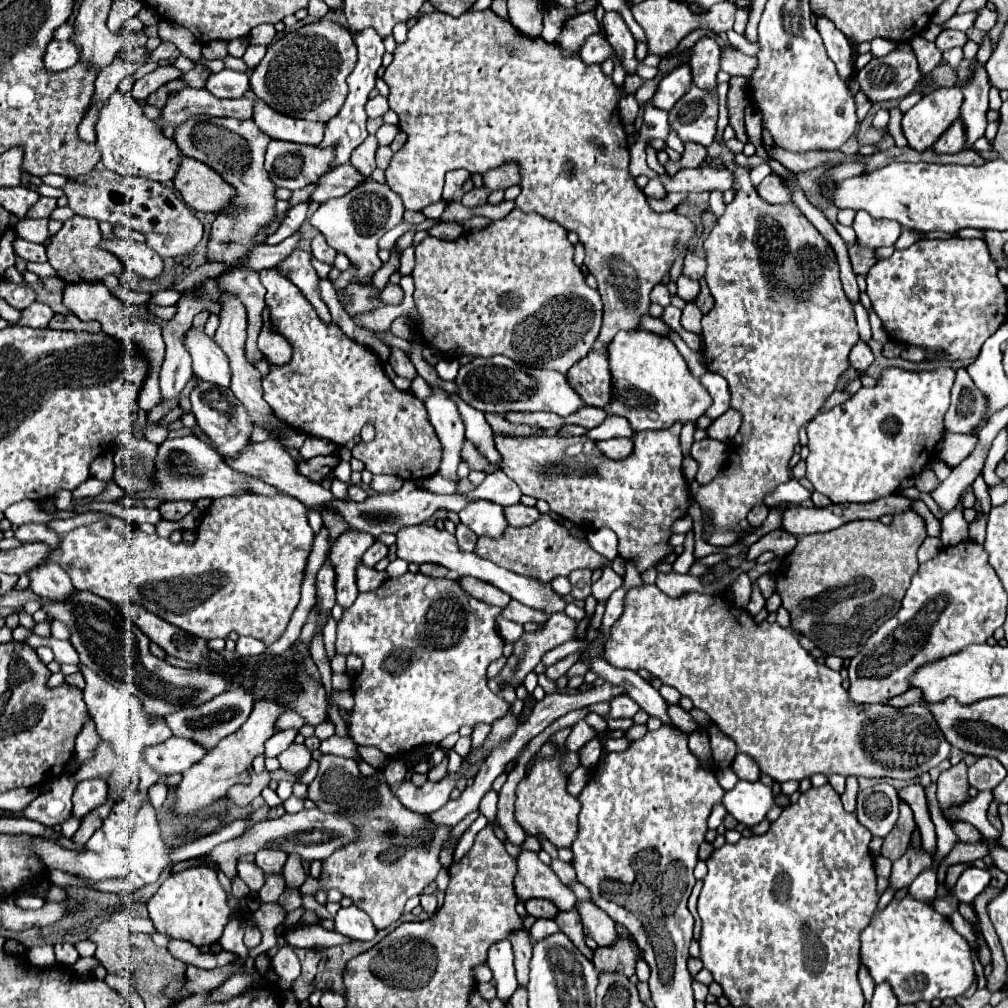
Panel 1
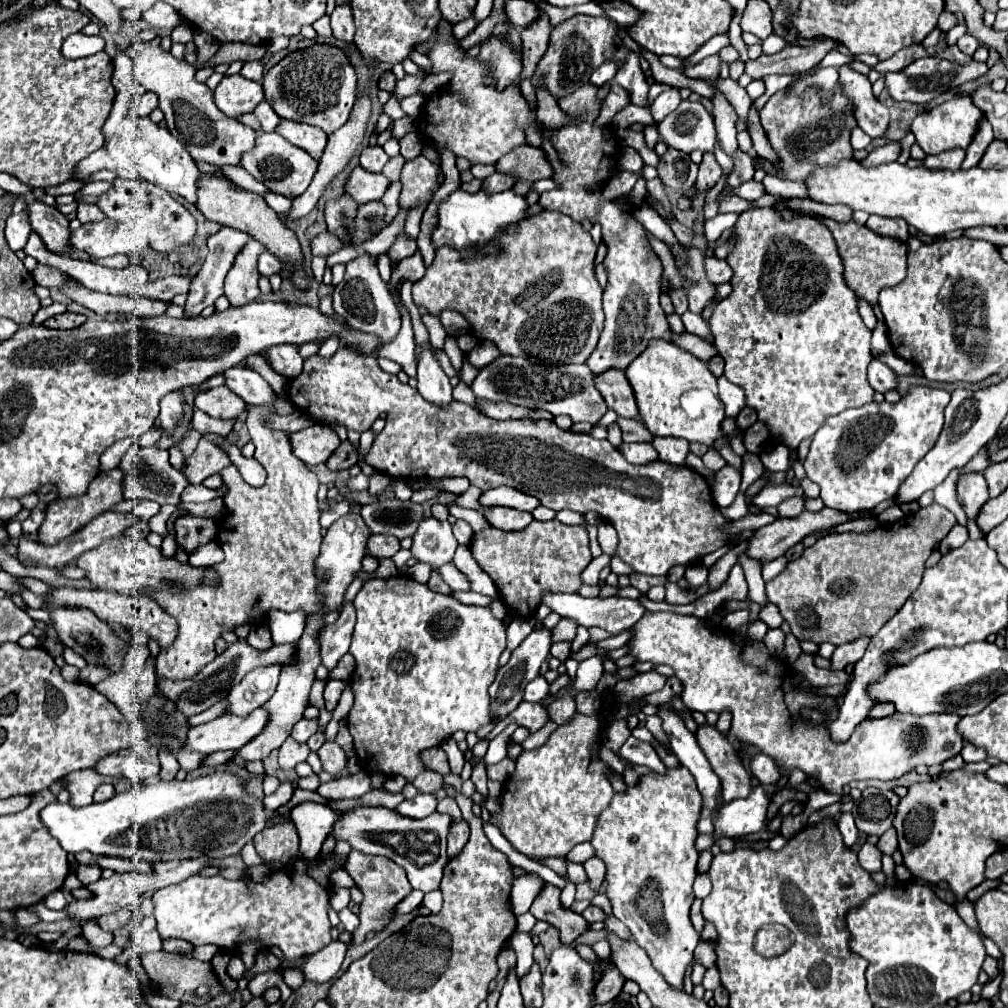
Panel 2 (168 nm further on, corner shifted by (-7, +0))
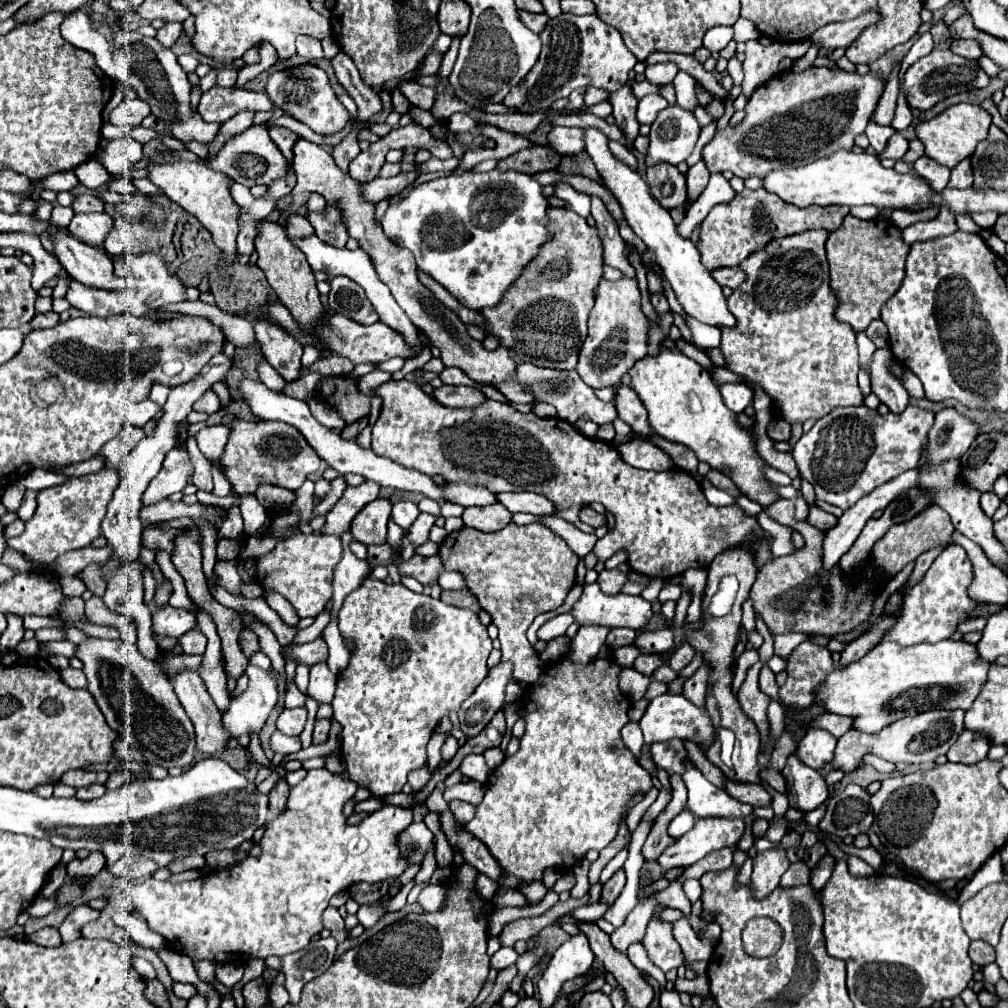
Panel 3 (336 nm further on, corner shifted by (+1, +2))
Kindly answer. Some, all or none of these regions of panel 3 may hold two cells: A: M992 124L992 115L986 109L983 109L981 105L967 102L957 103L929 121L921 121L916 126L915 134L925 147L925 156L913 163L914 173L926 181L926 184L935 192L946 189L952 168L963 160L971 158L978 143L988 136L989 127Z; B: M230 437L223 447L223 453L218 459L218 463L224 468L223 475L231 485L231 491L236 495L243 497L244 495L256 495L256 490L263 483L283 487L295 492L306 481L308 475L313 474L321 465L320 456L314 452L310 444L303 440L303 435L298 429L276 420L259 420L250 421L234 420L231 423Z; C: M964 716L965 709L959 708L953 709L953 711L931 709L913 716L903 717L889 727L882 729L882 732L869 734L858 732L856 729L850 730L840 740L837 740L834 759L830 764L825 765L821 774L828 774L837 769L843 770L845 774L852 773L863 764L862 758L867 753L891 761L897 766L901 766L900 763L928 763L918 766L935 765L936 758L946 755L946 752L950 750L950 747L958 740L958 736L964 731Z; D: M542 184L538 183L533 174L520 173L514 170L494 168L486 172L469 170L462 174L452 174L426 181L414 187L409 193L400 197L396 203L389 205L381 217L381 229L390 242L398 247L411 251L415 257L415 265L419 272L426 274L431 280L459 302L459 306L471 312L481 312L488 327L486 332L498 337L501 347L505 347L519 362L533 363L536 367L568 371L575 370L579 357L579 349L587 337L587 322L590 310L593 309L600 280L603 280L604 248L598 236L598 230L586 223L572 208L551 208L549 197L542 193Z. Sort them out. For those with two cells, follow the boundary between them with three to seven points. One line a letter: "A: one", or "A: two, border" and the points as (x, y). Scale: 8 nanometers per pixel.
A: two, border (925, 156), (938, 162), (951, 169)
B: one
C: one
D: two, border (551, 208), (547, 213), (548, 228), (552, 236), (504, 293), (501, 301), (481, 312)

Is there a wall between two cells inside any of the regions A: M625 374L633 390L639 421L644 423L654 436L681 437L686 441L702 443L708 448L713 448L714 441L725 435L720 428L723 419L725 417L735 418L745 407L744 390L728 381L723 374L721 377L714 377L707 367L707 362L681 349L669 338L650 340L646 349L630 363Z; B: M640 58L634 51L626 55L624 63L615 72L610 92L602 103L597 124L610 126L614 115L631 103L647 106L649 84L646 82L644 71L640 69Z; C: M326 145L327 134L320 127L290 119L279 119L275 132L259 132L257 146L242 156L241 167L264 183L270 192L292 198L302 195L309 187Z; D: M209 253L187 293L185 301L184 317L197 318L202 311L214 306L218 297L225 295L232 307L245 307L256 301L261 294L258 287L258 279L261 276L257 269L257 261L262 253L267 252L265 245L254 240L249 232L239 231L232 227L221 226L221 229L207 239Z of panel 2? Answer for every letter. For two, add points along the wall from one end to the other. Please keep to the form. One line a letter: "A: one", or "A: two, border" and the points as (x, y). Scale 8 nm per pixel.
A: two, border (717, 377), (717, 396), (724, 407), (726, 416)
B: two, border (613, 82), (620, 84), (629, 93), (629, 97), (633, 102)
C: two, border (274, 132), (309, 152), (318, 160)
D: two, border (253, 241), (249, 241), (241, 249), (233, 264), (227, 270), (223, 281), (223, 294)

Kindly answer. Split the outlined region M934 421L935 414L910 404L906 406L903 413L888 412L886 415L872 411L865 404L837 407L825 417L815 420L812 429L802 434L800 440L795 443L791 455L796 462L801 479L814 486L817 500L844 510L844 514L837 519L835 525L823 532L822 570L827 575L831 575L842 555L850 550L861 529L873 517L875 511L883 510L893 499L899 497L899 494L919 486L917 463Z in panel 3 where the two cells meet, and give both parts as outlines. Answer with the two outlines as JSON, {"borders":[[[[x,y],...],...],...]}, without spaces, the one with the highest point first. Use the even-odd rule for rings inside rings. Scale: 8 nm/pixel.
{"borders":[[[[865,404],[837,407],[825,417],[815,420],[816,423],[812,429],[802,434],[800,440],[795,443],[791,455],[796,462],[801,479],[814,486],[816,499],[845,510],[862,500],[867,493],[888,481],[895,480],[905,471],[917,468],[923,446],[927,442],[927,436],[934,421],[935,414],[910,404],[906,406],[903,413],[888,412],[886,415],[872,411]]],[[[917,468],[912,470],[905,471],[901,475],[895,478],[893,481],[888,481],[888,483],[881,485],[874,491],[867,493],[865,497],[862,497],[862,500],[859,500],[856,504],[852,505],[848,509],[843,511],[843,515],[837,519],[835,525],[831,526],[830,529],[827,529],[823,532],[823,542],[822,542],[822,570],[826,572],[827,575],[831,575],[832,570],[836,567],[836,564],[840,562],[842,555],[845,555],[847,551],[850,550],[850,547],[856,542],[856,538],[861,533],[866,525],[866,522],[873,517],[872,514],[875,511],[883,510],[888,504],[890,504],[893,499],[899,497],[899,494],[903,494],[919,486],[919,471]]]]}

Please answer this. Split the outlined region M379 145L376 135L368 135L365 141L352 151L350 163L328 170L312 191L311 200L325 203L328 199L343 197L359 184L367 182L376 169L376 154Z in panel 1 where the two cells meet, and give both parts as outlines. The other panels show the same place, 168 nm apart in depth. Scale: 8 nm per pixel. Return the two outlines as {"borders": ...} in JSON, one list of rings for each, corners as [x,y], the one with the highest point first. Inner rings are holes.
{"borders":[[[[369,134],[367,138],[365,138],[365,141],[352,151],[350,164],[353,165],[357,171],[360,171],[362,175],[370,178],[371,173],[376,169],[376,154],[378,148],[379,145],[376,135]]],[[[350,163],[340,165],[324,173],[320,178],[319,185],[312,191],[311,200],[322,204],[328,199],[343,197],[348,191],[355,189],[367,180],[368,177],[362,175]]]]}

